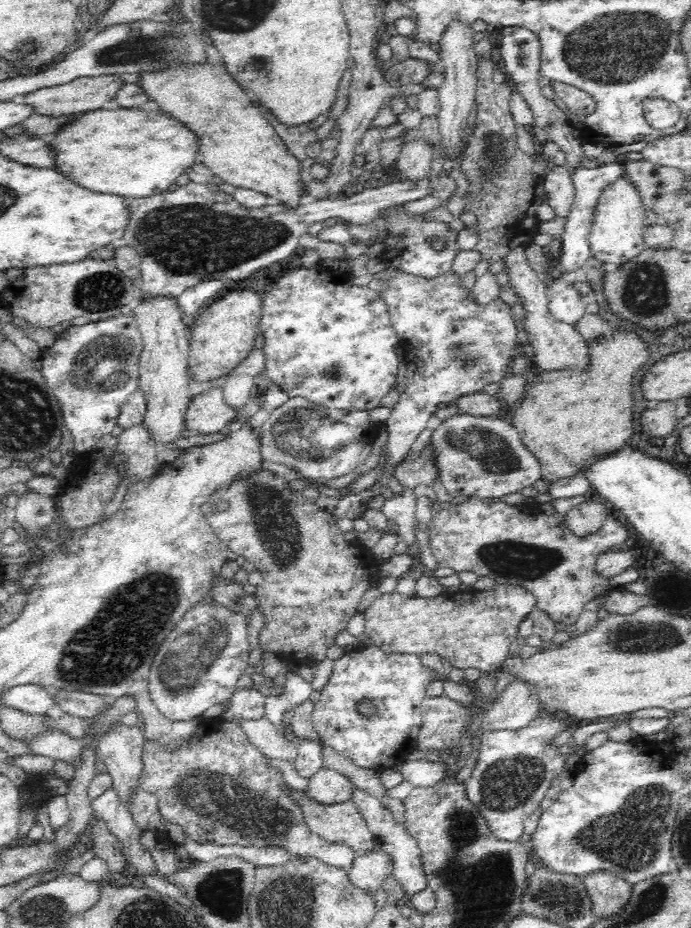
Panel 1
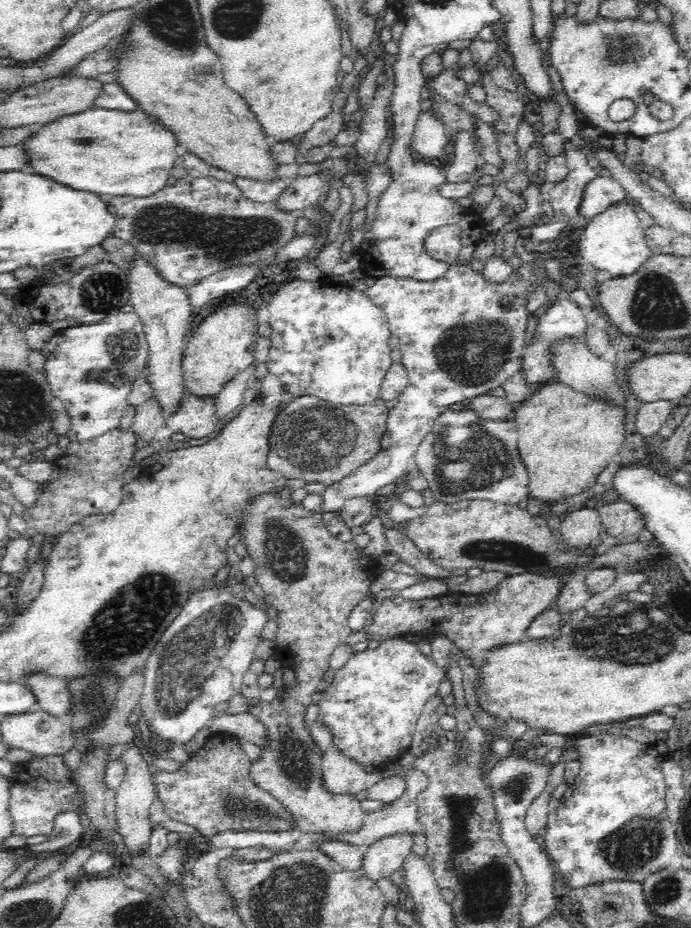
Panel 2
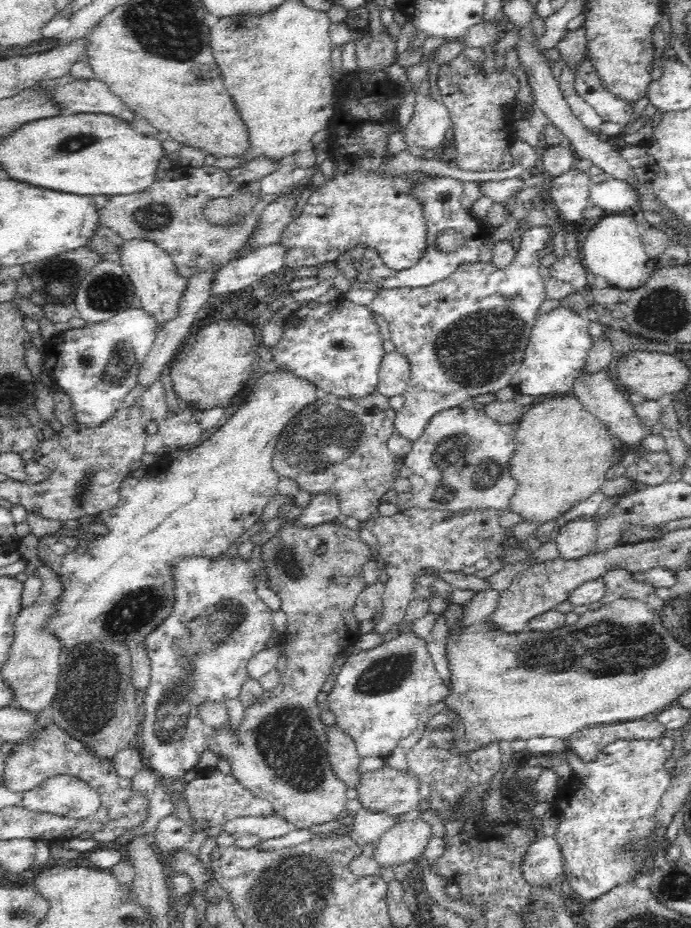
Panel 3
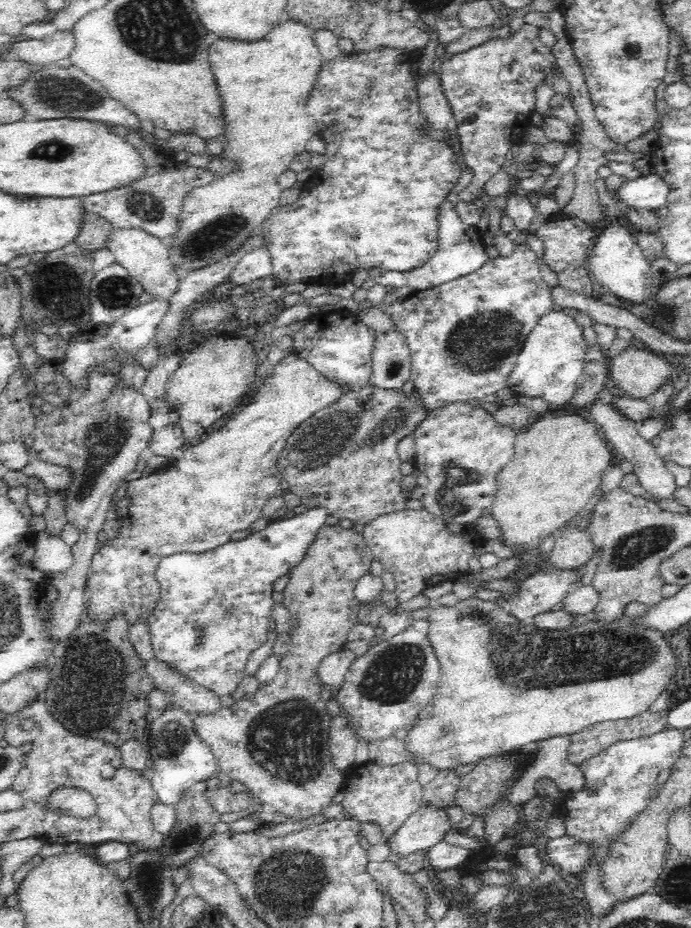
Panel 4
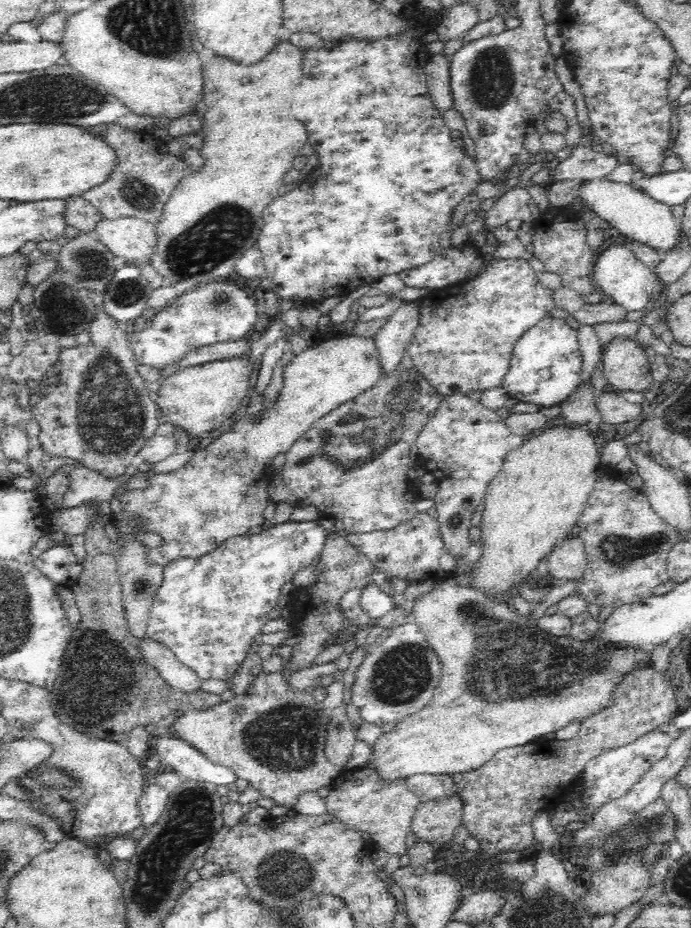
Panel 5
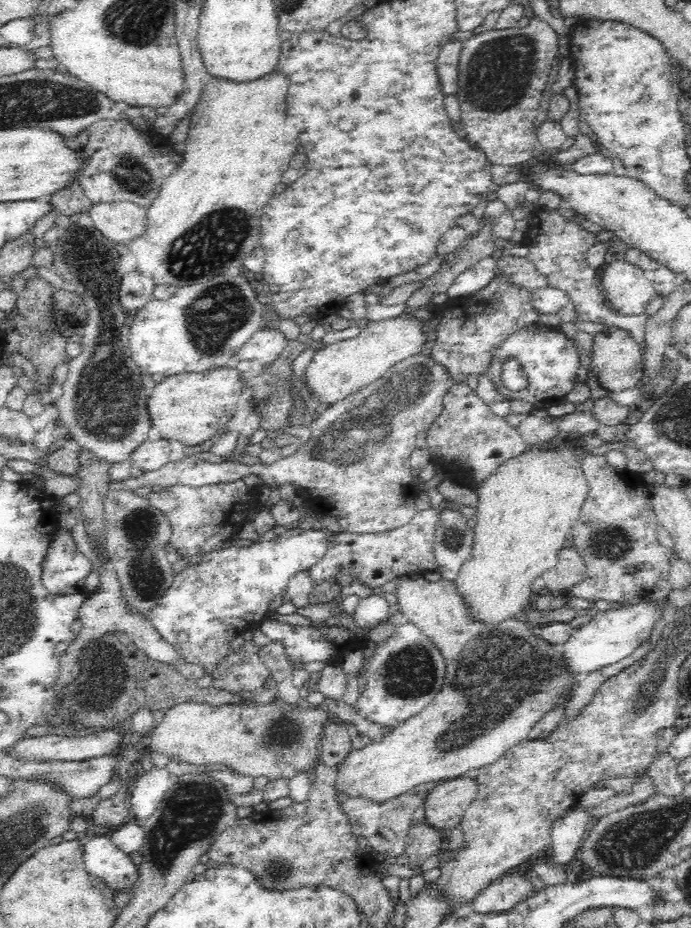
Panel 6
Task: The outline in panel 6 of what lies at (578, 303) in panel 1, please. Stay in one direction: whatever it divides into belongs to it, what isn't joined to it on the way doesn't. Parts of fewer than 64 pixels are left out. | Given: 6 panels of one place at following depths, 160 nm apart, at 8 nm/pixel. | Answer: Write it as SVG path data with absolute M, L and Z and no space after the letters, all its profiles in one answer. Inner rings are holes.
M536 322L511 332L491 352L490 368L487 376L494 385L494 390L508 398L508 401L521 400L532 403L534 412L542 413L550 405L565 400L566 394L570 393L578 382L576 369L584 361L580 350L574 340L568 337L559 328L549 327ZM509 356L516 356L522 361L523 368L527 373L530 387L518 393L510 393L500 381L502 364Z

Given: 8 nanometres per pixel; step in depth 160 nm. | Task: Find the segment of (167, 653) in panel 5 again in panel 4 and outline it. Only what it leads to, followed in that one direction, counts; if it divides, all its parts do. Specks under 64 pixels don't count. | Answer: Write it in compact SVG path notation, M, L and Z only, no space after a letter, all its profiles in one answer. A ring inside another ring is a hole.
M153 657L146 663L146 671L154 679L156 688L148 703L152 708L176 704L178 708L192 714L215 713L220 707L219 695L200 685L186 673Z

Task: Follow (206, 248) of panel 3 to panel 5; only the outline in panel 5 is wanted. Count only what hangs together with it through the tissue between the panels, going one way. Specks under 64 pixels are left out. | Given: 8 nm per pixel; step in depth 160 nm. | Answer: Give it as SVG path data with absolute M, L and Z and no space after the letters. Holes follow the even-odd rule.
M108 124L99 139L113 150L115 165L102 184L86 189L81 195L104 217L132 215L148 218L155 224L172 189L191 173L187 162L170 153L166 141L154 138L151 133L132 132L119 124Z

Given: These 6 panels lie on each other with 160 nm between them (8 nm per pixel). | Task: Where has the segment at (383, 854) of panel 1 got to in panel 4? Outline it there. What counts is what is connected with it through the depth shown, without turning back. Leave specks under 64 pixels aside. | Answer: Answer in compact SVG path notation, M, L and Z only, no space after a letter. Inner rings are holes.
M422 806L398 828L388 846L399 857L408 856L436 846L446 838L446 832L452 827L445 807Z

